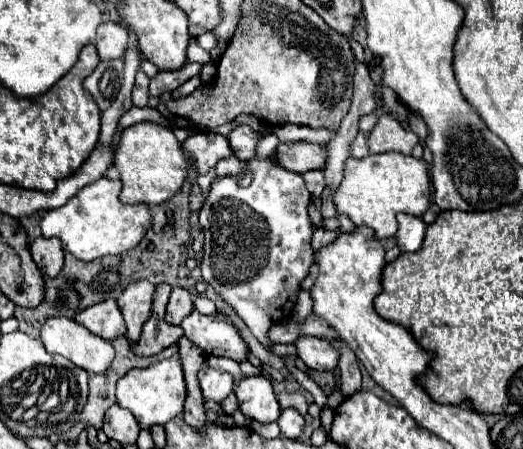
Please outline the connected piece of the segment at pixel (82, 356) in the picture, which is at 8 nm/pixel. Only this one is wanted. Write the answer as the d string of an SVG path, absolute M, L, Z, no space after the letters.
M50 317L40 339L48 353L62 355L88 373L104 373L114 359L110 341L90 333L70 317Z

